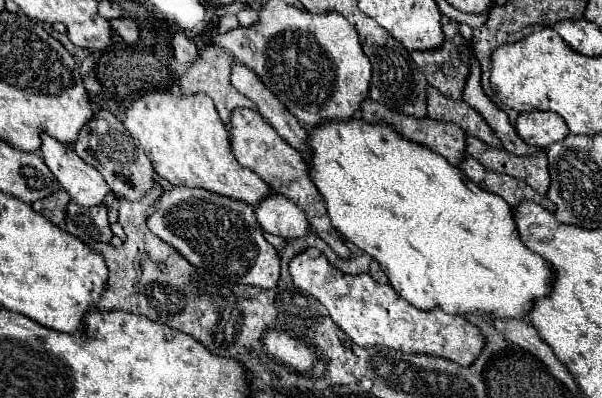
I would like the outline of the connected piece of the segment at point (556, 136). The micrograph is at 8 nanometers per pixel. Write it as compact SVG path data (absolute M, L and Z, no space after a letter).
M524 112L516 120L518 136L536 148L548 148L550 144L564 140L570 130L566 122L552 112Z

